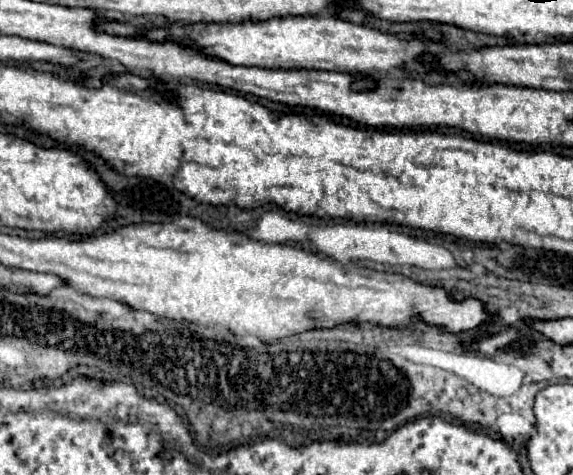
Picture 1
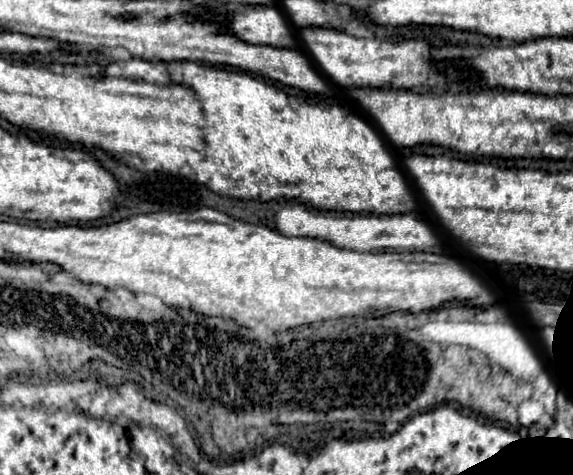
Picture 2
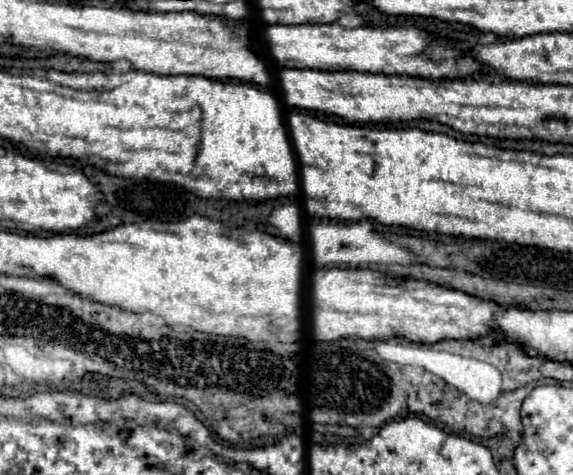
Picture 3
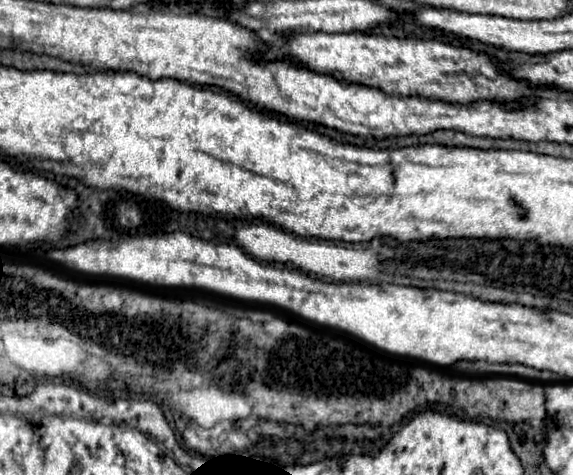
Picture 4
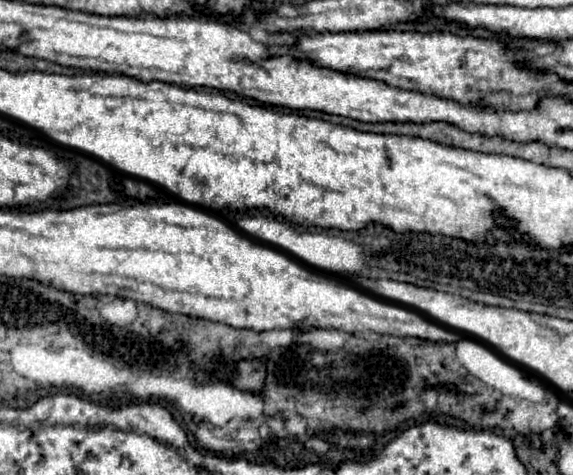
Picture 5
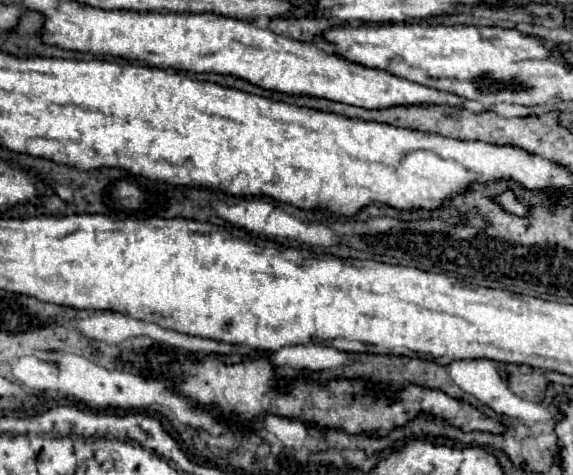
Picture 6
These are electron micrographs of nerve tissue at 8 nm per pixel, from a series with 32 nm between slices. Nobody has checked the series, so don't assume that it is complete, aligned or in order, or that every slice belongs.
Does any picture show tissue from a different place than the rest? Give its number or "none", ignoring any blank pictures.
none

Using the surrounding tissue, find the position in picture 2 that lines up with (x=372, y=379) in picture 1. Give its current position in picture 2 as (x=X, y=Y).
(x=388, y=364)

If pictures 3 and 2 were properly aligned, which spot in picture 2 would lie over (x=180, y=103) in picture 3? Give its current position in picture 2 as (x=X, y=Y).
(x=177, y=90)

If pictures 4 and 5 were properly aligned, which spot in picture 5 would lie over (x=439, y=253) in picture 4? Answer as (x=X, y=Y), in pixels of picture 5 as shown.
(x=433, y=253)

